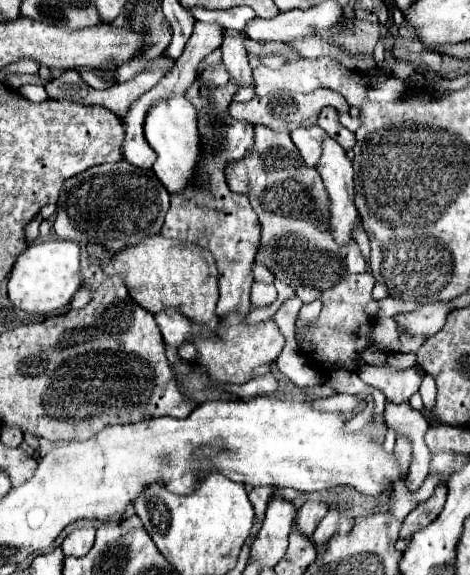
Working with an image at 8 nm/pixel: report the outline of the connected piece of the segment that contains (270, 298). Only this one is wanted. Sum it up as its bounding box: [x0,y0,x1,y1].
[251,281,277,305]

